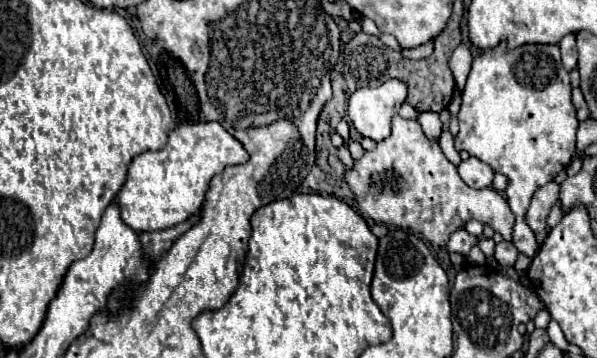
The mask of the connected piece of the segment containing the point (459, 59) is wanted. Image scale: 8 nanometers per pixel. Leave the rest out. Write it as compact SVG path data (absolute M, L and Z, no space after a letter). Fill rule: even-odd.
M464 44L456 46L456 48L452 50L450 58L448 58L448 66L450 66L452 74L454 74L454 80L456 80L458 90L462 90L464 84L466 84L470 64L472 64L472 54L470 54L468 46L464 46Z

